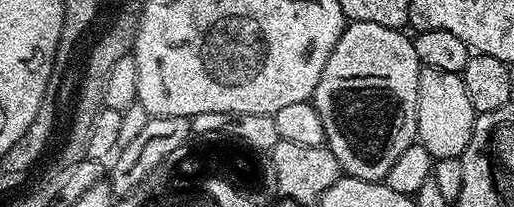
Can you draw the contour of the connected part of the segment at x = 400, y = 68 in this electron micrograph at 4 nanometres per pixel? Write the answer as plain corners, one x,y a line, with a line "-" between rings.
377,22
348,23
337,46
333,46
329,54
329,62
325,62
325,70
321,70
313,103
317,114
321,114
321,126
325,126
326,147
330,148
346,175
372,182
382,181
389,174
389,166
393,166
393,162
397,162
397,157
404,152
405,146
416,143
421,65
415,41
405,33
397,28
377,26

